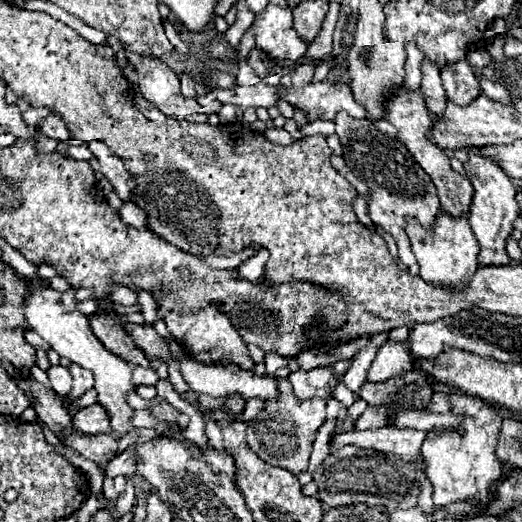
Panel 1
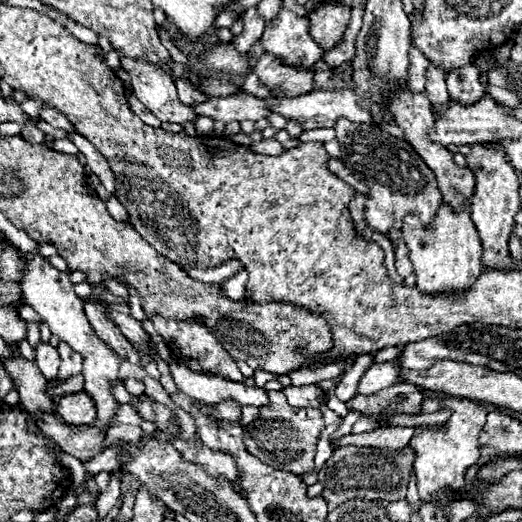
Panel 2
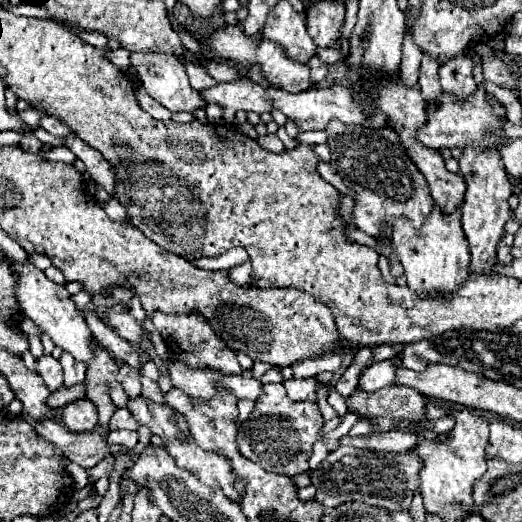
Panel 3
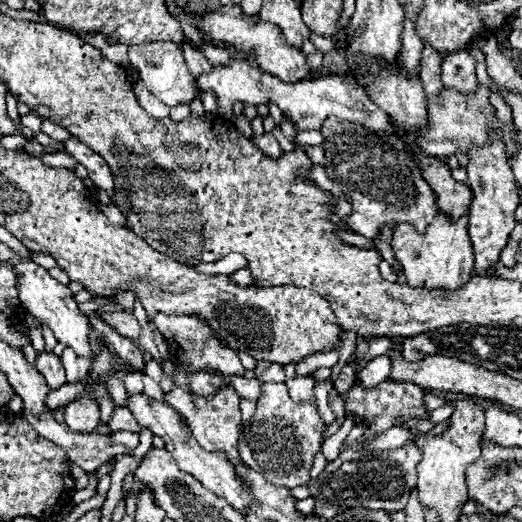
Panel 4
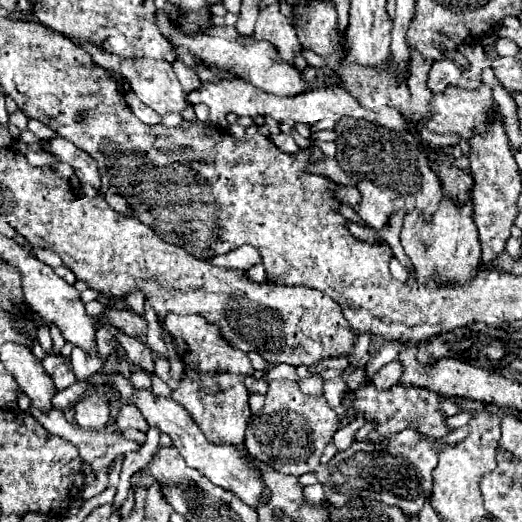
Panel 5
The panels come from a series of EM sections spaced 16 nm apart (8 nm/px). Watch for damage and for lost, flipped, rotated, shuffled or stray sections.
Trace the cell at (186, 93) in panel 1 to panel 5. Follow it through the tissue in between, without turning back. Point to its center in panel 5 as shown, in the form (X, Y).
(190, 81)

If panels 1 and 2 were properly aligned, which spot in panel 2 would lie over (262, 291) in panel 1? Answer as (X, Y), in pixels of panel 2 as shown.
(243, 310)

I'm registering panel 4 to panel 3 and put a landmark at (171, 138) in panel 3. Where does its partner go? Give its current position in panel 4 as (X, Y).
(169, 139)

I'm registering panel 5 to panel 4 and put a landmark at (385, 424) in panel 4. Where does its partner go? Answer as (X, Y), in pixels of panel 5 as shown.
(398, 424)

